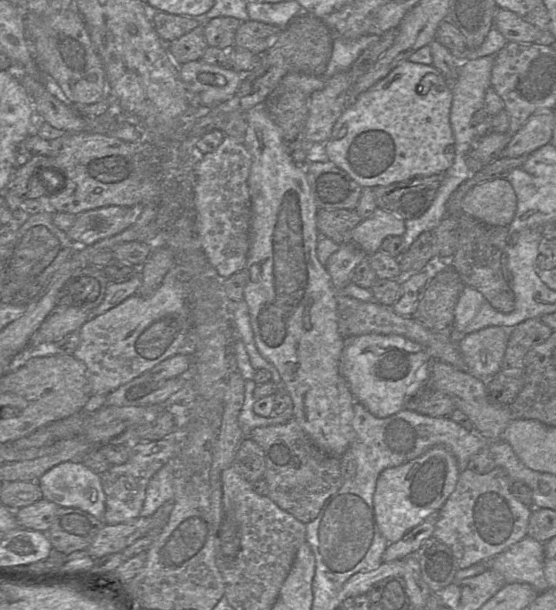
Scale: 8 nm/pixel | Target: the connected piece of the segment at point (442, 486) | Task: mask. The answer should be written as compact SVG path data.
M436 445L419 457L383 470L374 493L374 510L379 530L388 543L399 541L431 515L437 515L454 491L459 477L457 460L448 448Z

